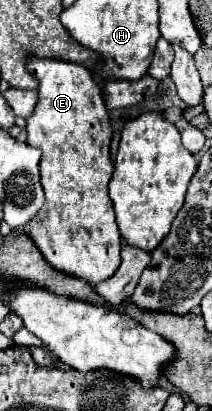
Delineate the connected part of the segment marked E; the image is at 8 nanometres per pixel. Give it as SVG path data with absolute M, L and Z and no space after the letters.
M29 57L25 69L39 81L37 95L39 101L33 109L33 113L27 117L27 143L31 147L37 147L43 151L39 173L41 173L41 185L45 189L45 205L37 213L29 225L25 225L25 233L33 237L35 245L41 249L43 257L59 271L67 275L75 275L79 279L89 281L91 285L101 283L117 271L121 257L121 235L115 223L113 205L109 199L109 181L113 173L113 163L109 159L109 143L111 143L111 125L105 101L101 97L101 85L89 73L87 67L61 61L61 59L41 59L41 57Z

